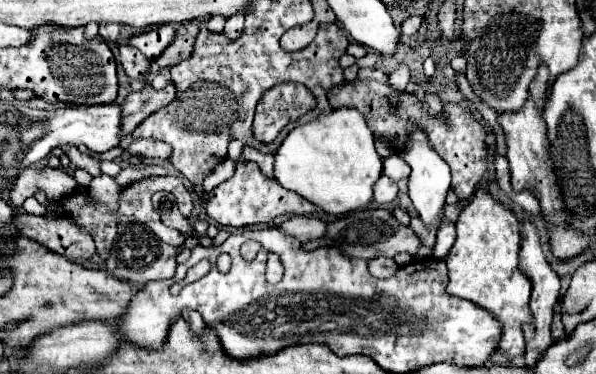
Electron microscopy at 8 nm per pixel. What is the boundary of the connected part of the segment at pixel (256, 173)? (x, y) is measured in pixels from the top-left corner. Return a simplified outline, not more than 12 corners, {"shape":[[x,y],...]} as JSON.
{"shape":[[257,163],[209,193],[219,225],[267,223],[311,215],[301,195],[269,181]]}

